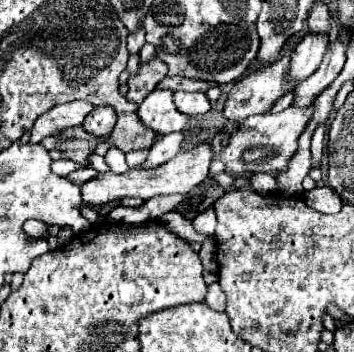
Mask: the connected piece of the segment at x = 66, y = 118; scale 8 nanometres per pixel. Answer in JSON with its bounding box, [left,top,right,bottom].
[31,100,93,142]

